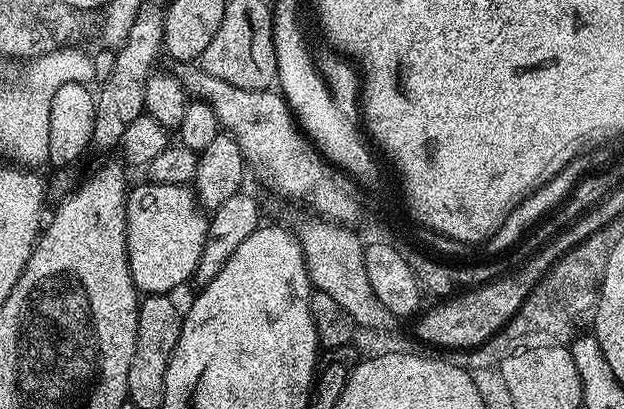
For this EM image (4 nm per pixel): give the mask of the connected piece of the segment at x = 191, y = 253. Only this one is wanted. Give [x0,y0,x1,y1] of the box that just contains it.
[126,182,209,294]

